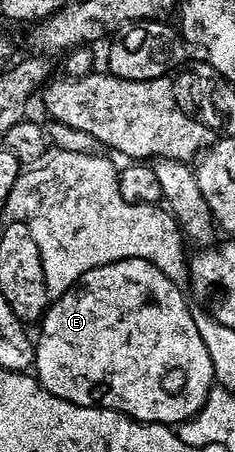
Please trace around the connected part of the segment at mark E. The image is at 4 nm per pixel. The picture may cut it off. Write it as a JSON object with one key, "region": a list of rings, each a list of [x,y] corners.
{"region":[[[120,259],[83,273],[83,277],[74,287],[67,289],[67,293],[49,303],[48,310],[40,320],[41,336],[36,336],[35,339],[35,378],[63,401],[71,401],[84,407],[105,407],[109,411],[120,411],[122,415],[138,419],[141,423],[176,425],[185,419],[192,419],[208,397],[209,388],[214,386],[215,376],[207,345],[203,345],[203,337],[199,337],[199,329],[195,329],[193,311],[191,306],[189,307],[190,300],[185,300],[180,291],[178,284],[171,282],[159,269],[155,269],[155,265],[142,259]]]}

